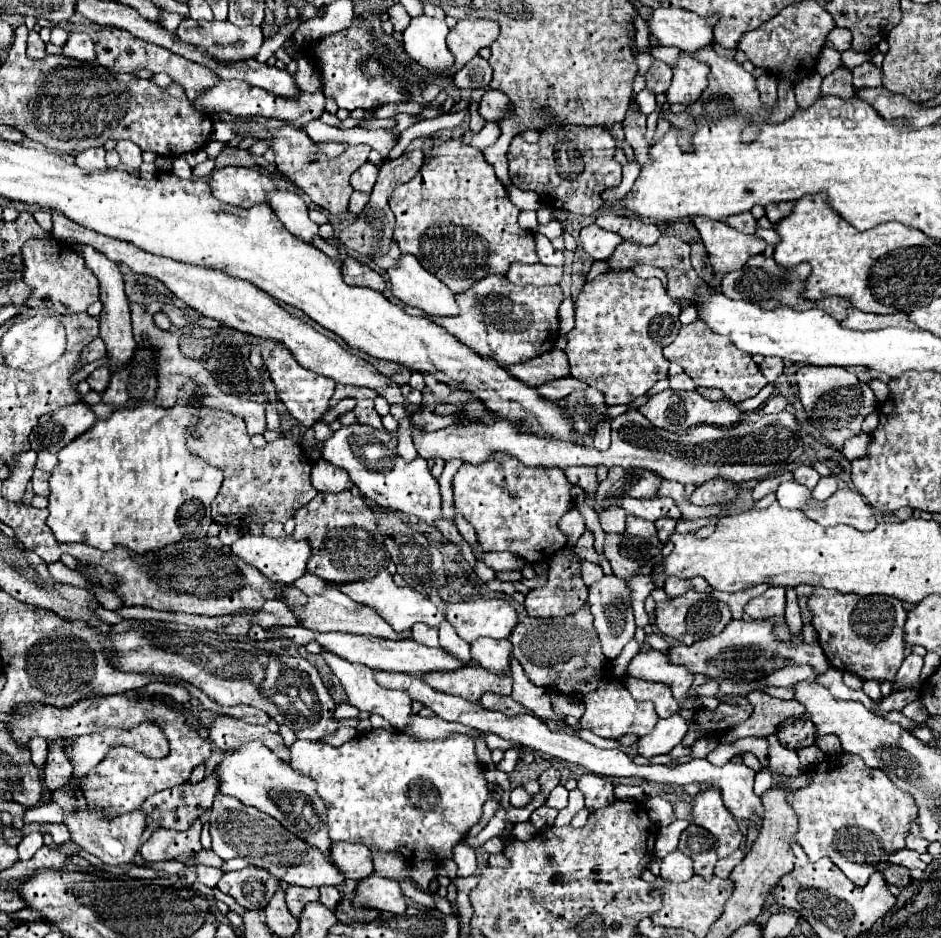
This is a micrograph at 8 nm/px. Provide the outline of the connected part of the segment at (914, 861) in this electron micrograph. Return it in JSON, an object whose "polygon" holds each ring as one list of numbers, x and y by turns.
{"polygon":[[899,849,891,855,891,863,903,865,907,869,925,869,925,863,921,861,921,855,911,849]]}

